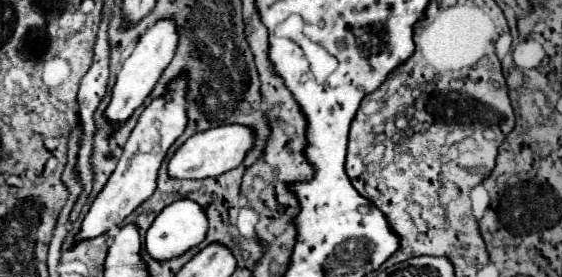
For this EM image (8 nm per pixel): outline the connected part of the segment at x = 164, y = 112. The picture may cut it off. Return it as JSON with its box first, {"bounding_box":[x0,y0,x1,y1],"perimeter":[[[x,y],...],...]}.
{"bounding_box":[75,81,187,243],"perimeter":[[[173,81],[173,87],[167,95],[161,99],[151,101],[151,105],[141,113],[137,127],[133,129],[131,137],[125,143],[123,155],[117,163],[117,169],[111,173],[105,187],[99,191],[95,201],[91,203],[91,209],[87,211],[79,233],[75,235],[75,243],[99,237],[107,233],[111,227],[117,227],[129,217],[145,199],[149,199],[157,187],[157,171],[161,167],[161,161],[165,159],[169,147],[175,143],[175,139],[185,131],[187,115],[185,115],[185,81]]]}

